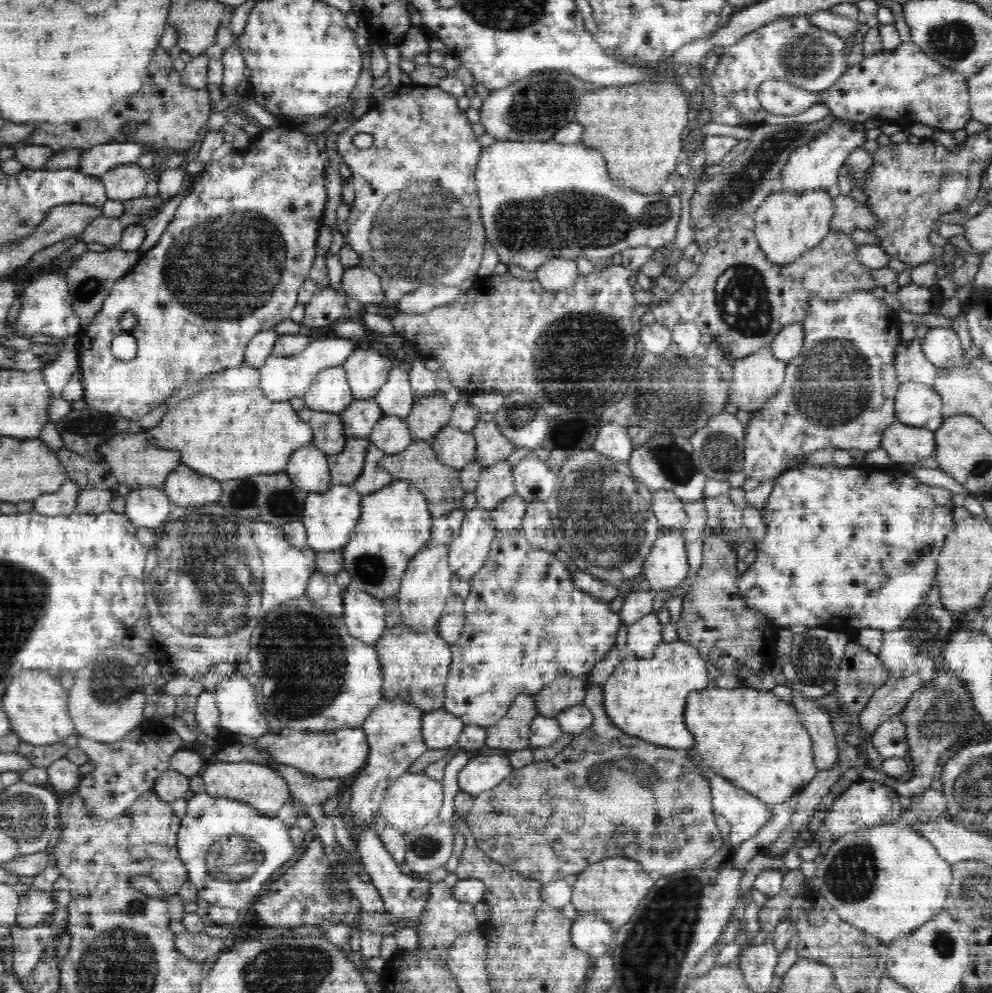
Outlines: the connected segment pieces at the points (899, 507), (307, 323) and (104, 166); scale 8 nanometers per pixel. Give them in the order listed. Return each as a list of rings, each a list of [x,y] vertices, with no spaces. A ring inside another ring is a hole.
[[[804,464],[798,468],[790,469],[774,480],[774,486],[768,503],[762,511],[765,520],[765,534],[757,547],[755,561],[746,569],[746,572],[737,576],[737,592],[741,600],[752,610],[774,618],[774,625],[778,628],[789,628],[794,624],[804,624],[808,627],[844,627],[858,629],[880,629],[893,631],[900,628],[914,609],[924,604],[925,598],[932,590],[932,580],[937,572],[937,560],[942,550],[945,538],[951,528],[956,524],[953,519],[954,504],[953,492],[939,487],[930,486],[920,482],[915,476],[888,476],[888,474],[864,474],[856,467],[836,468],[835,465]]]
[[[331,286],[316,291],[305,305],[303,330],[320,329],[349,315],[346,294],[338,293]]]
[[[116,142],[93,146],[86,149],[77,169],[89,177],[100,177],[119,165],[136,163],[142,156],[143,144],[136,142]]]

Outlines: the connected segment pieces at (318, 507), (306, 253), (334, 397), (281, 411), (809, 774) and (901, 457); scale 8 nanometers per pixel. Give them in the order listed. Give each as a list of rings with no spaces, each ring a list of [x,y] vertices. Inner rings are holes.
[[[332,485],[324,493],[310,493],[305,501],[302,522],[306,528],[306,546],[315,551],[342,550],[351,541],[361,514],[362,497],[351,485]]]
[[[280,122],[276,126],[274,125],[274,128],[264,128],[261,135],[255,141],[250,142],[247,149],[243,151],[233,150],[219,162],[214,161],[207,166],[204,173],[199,176],[198,182],[193,184],[193,189],[178,205],[174,218],[160,237],[158,244],[142,255],[134,269],[113,283],[108,298],[102,305],[102,310],[96,314],[95,320],[83,328],[83,331],[77,336],[76,351],[78,351],[79,372],[82,374],[84,386],[82,400],[86,401],[87,408],[112,415],[118,414],[120,420],[128,419],[129,427],[133,427],[142,420],[141,418],[145,414],[148,414],[172,396],[176,389],[199,381],[208,374],[240,366],[244,363],[245,346],[254,338],[255,334],[273,329],[279,322],[290,318],[292,308],[299,304],[296,297],[298,289],[309,278],[312,262],[314,262],[316,256],[316,240],[292,240],[292,238],[316,238],[318,236],[318,230],[320,230],[322,218],[324,218],[326,198],[328,198],[328,194],[326,194],[326,186],[328,186],[326,164],[328,164],[328,158],[326,158],[324,150],[318,148],[314,136],[302,134],[297,129],[282,128]],[[124,314],[134,314],[136,320],[138,320],[137,326],[129,332],[136,339],[138,350],[135,358],[128,360],[128,362],[117,360],[110,352],[112,339],[123,333],[118,320]]]
[[[342,365],[322,370],[303,397],[311,410],[339,414],[355,402]]]
[[[222,387],[204,389],[182,400],[158,426],[144,432],[150,445],[178,450],[184,465],[220,480],[283,472],[295,450],[311,445],[314,434],[289,401],[273,402],[258,387],[234,392]]]
[[[742,686],[726,689],[715,687],[699,690],[687,698],[686,726],[696,738],[696,748],[702,754],[704,764],[708,764],[718,776],[728,778],[732,784],[754,794],[760,801],[771,806],[786,802],[799,794],[816,776],[814,751],[811,734],[800,722],[798,712],[790,703],[782,702],[772,691]]]
[[[897,422],[883,433],[882,448],[894,463],[911,465],[935,455],[935,432]]]

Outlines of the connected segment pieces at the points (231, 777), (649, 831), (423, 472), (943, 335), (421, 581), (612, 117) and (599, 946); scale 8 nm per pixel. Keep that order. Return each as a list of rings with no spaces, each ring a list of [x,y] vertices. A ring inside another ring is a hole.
[[[220,761],[209,764],[201,777],[206,794],[244,801],[258,809],[261,815],[277,816],[278,810],[286,804],[289,797],[287,782],[279,772],[260,763]]]
[[[587,683],[586,696],[582,702],[592,713],[593,721],[580,733],[574,735],[564,750],[561,750],[554,758],[538,761],[513,771],[498,785],[474,797],[472,808],[467,812],[464,821],[472,831],[480,851],[484,852],[490,859],[505,865],[514,870],[518,875],[525,878],[542,882],[548,885],[553,881],[560,881],[570,875],[578,875],[586,871],[592,864],[601,862],[606,858],[632,858],[648,873],[655,877],[664,877],[668,874],[676,874],[684,870],[696,869],[714,856],[722,846],[724,846],[724,834],[720,833],[720,826],[716,825],[716,813],[711,802],[711,781],[702,773],[702,767],[696,766],[691,759],[686,756],[687,749],[676,749],[675,747],[665,747],[656,743],[646,742],[644,739],[629,735],[621,731],[619,727],[611,721],[604,709],[604,691],[602,685]]]
[[[413,441],[406,450],[394,455],[386,455],[383,460],[385,469],[395,479],[410,481],[427,499],[429,512],[434,518],[448,515],[454,510],[465,510],[463,498],[465,490],[460,486],[459,471],[446,466],[436,456],[428,441]]]
[[[930,328],[920,340],[926,359],[940,369],[960,369],[964,367],[964,353],[961,338],[954,328]]]
[[[429,541],[419,552],[411,558],[396,596],[401,612],[401,624],[414,633],[436,631],[440,616],[445,609],[448,595],[452,595],[450,579],[453,575],[448,562],[448,547]]]
[[[676,80],[605,86],[580,96],[575,121],[584,126],[581,142],[596,146],[612,170],[616,182],[626,182],[642,194],[660,193],[666,179],[675,173],[683,150],[683,138],[690,129],[688,98]]]
[[[600,914],[578,915],[571,926],[572,944],[592,960],[604,956],[615,941],[615,928]]]

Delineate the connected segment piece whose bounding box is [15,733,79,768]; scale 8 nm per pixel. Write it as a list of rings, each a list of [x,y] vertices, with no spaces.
[[[75,733],[64,740],[42,746],[30,745],[21,740],[15,753],[27,758],[33,766],[47,768],[55,760],[64,757],[68,750],[76,747],[78,737],[79,735]]]

